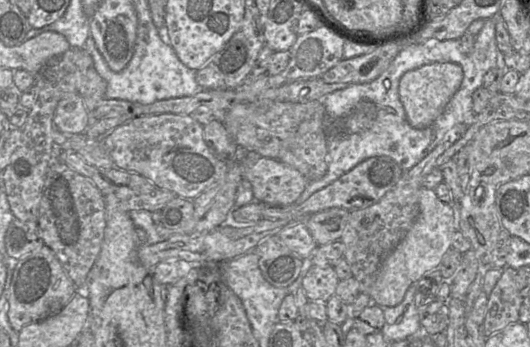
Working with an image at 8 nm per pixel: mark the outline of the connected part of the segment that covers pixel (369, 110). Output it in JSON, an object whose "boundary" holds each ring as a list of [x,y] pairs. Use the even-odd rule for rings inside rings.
{"boundary":[[[486,19],[483,28],[475,36],[473,50],[469,54],[461,53],[459,50],[458,39],[428,40],[424,43],[408,44],[399,52],[389,67],[372,82],[351,85],[347,88],[336,90],[324,96],[321,100],[314,100],[322,101],[327,114],[328,169],[323,178],[308,183],[296,203],[303,203],[313,193],[330,185],[359,163],[370,157],[388,157],[395,161],[403,171],[408,171],[440,142],[456,142],[474,120],[475,113],[472,107],[473,92],[482,86],[484,75],[488,70],[496,66],[498,47],[496,44],[495,33],[495,21],[493,19]],[[433,62],[452,62],[459,64],[463,70],[463,80],[459,89],[452,96],[442,114],[430,126],[423,129],[414,128],[407,120],[404,106],[399,97],[399,82],[401,77],[407,71]]]}

